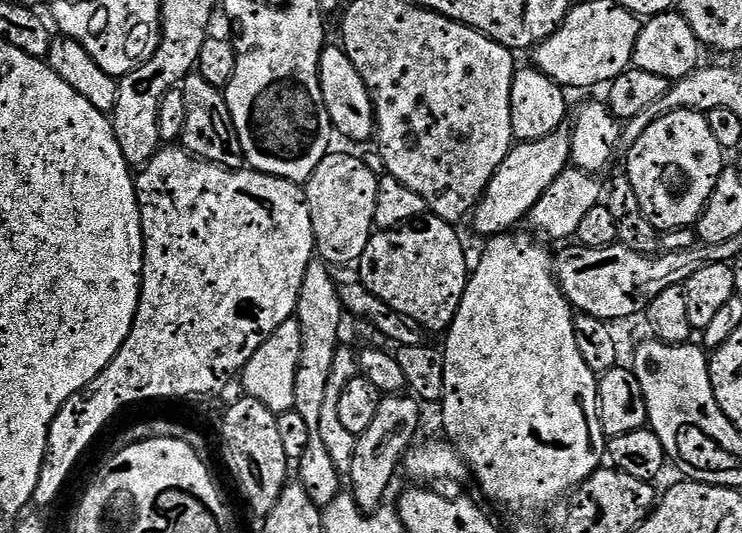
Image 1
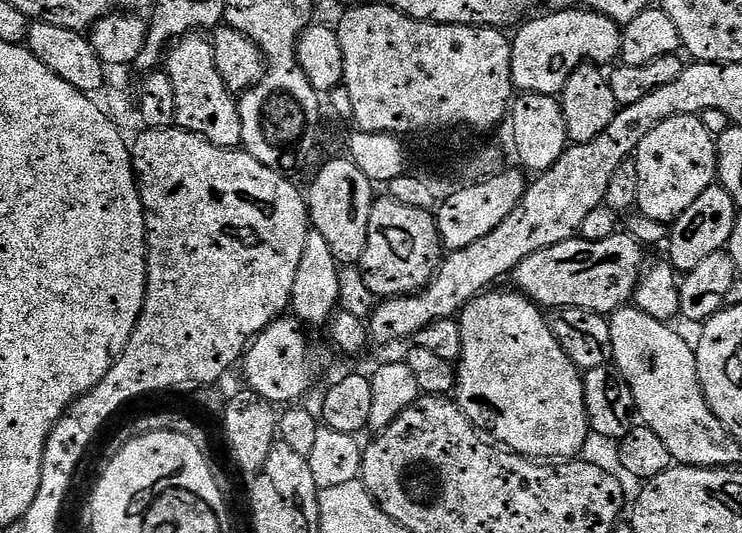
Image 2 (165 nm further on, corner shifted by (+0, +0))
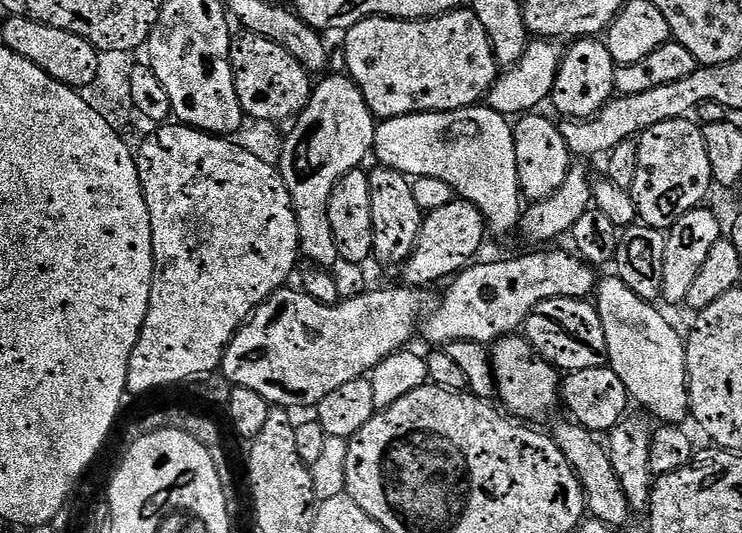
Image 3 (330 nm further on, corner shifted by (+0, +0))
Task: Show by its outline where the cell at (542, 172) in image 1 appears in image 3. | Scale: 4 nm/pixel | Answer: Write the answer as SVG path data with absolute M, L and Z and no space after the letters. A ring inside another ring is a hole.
M456 198L441 209L427 213L423 217L416 247L408 257L412 261L412 286L432 286L436 284L432 276L444 282L463 272L469 267L471 256L483 246L484 236L484 216L469 200Z

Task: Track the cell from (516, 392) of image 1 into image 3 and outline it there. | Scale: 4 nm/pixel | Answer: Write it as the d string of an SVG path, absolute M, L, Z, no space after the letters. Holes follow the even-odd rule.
M509 334L501 337L492 348L492 366L495 370L497 395L502 398L507 411L521 414L521 419L538 418L544 415L556 402L560 394L559 371L540 357L525 337Z

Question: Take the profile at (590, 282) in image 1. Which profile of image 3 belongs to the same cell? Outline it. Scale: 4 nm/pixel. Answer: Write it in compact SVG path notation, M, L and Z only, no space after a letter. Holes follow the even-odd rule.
M532 250L529 256L496 260L493 264L473 263L465 268L447 285L440 305L423 317L419 335L424 335L432 346L447 346L455 340L473 340L488 346L515 333L533 309L547 301L559 301L561 297L582 300L595 293L597 269L587 260L572 252L571 256L568 252L544 251L548 250Z

